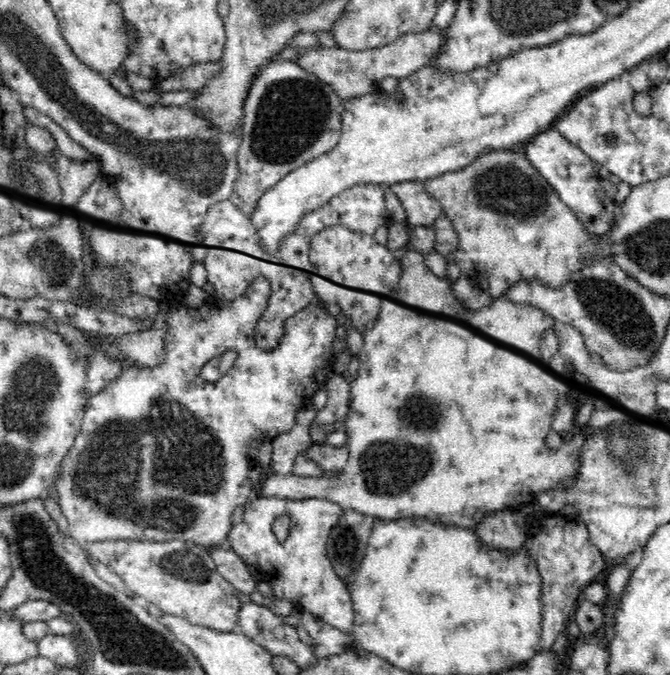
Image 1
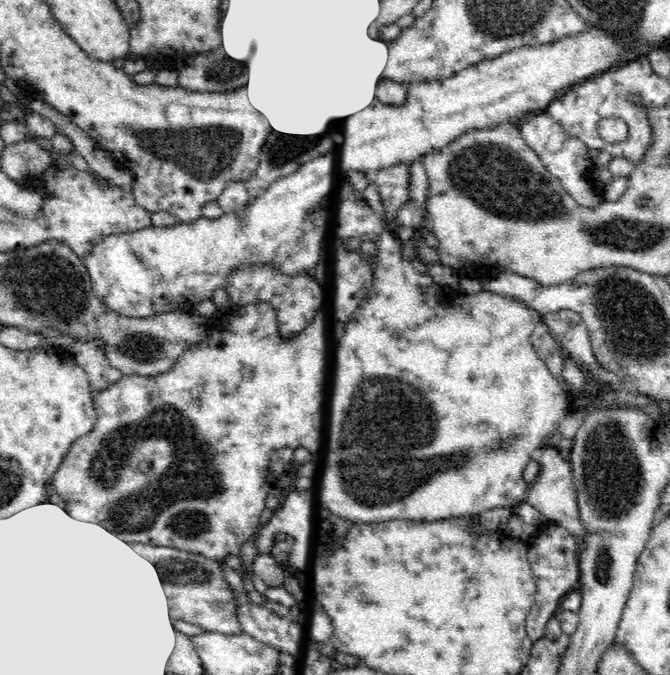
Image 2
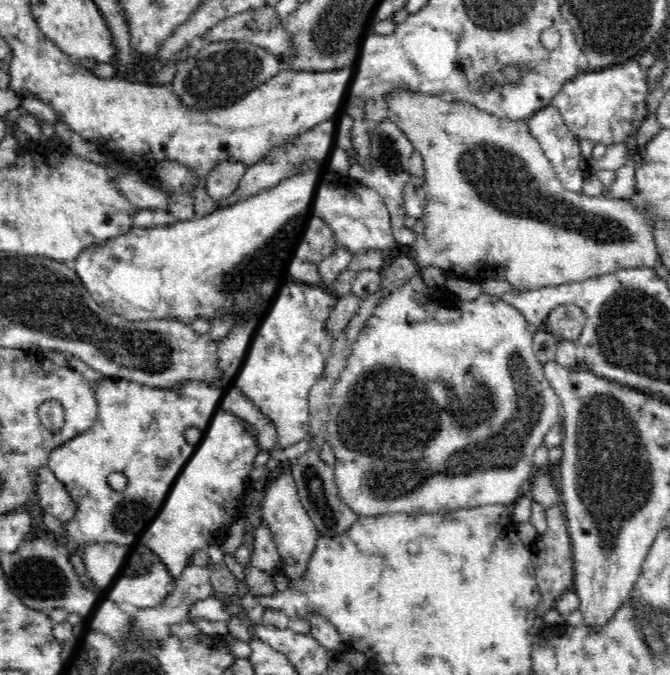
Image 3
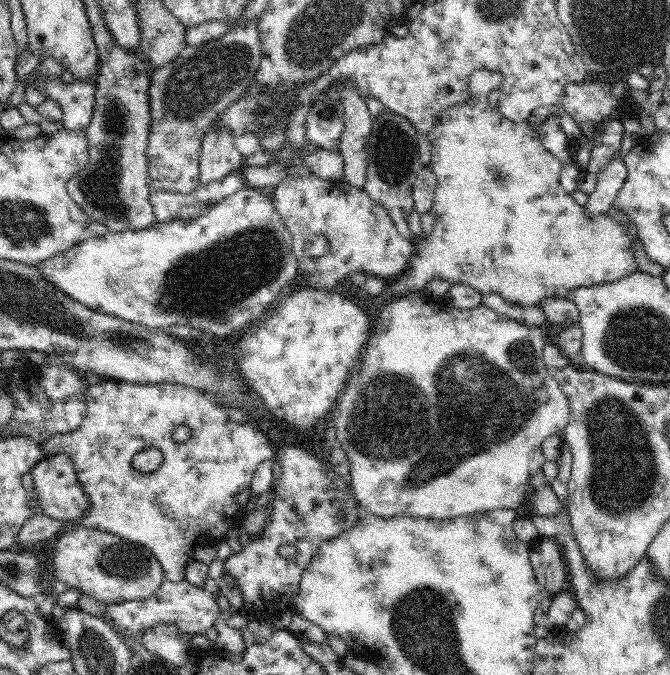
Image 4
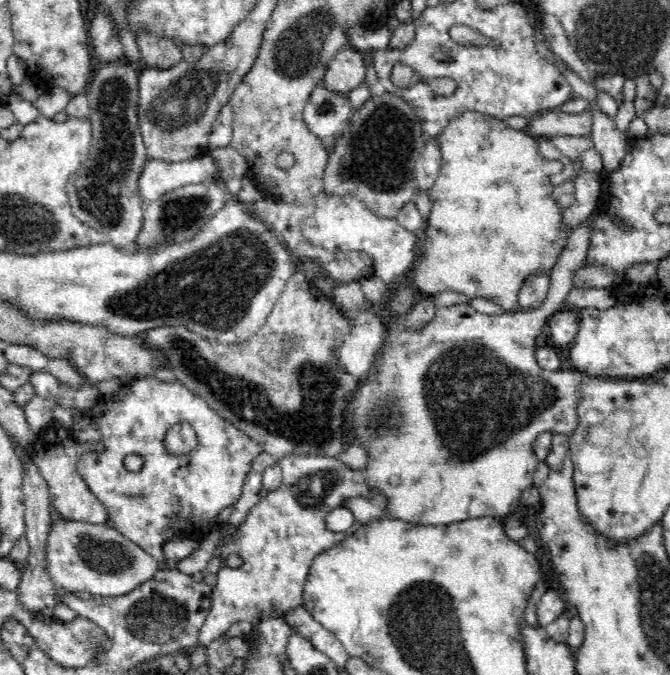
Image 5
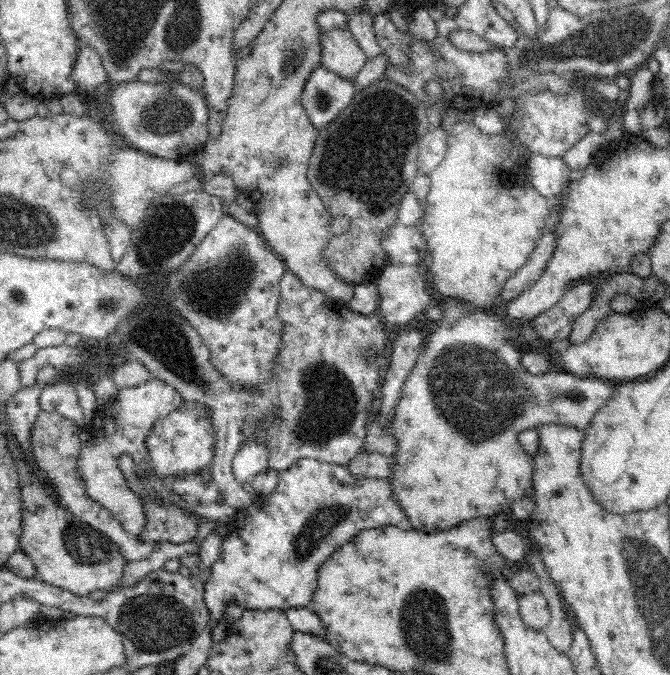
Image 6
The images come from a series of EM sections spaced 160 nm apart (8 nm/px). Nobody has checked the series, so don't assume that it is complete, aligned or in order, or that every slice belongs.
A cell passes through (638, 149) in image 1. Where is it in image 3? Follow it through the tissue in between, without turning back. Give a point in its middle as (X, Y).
(605, 106)

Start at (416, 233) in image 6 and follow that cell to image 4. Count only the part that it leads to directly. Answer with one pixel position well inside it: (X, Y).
(362, 236)

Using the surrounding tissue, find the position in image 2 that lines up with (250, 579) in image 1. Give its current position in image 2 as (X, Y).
(267, 585)

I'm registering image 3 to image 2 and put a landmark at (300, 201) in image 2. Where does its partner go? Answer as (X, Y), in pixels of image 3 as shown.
(294, 205)

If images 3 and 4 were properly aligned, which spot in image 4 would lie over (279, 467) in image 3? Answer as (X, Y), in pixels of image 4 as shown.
(289, 472)

